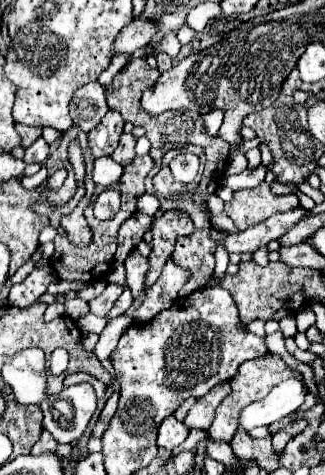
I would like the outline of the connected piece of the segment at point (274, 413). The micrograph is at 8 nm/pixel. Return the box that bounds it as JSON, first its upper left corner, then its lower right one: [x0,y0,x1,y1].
[237,380,305,432]

